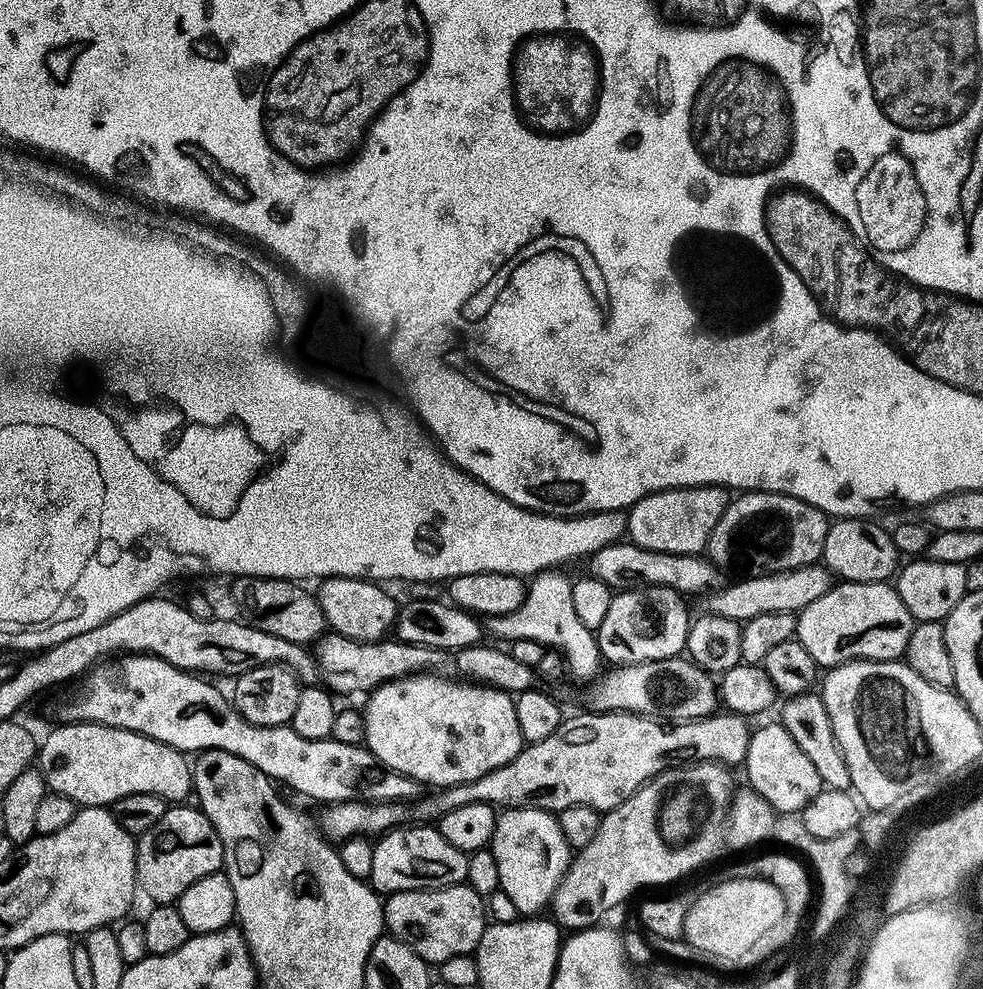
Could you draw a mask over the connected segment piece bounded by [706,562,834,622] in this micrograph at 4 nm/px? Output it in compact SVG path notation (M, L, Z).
M820 562L765 576L749 575L744 579L748 580L740 580L737 584L725 586L718 592L707 593L707 611L711 615L720 615L722 618L739 622L758 618L762 614L778 614L779 612L798 614L803 608L810 606L810 602L822 598L822 594L826 594L834 583L832 573Z

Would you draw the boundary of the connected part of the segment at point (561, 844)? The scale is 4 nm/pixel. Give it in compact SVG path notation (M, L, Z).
M510 808L499 813L494 830L494 838L490 845L494 854L494 862L498 862L498 878L500 879L500 892L508 895L508 900L517 908L519 915L532 918L549 907L552 903L564 875L568 873L569 865L574 859L574 850L562 832L559 819L553 813L537 808Z

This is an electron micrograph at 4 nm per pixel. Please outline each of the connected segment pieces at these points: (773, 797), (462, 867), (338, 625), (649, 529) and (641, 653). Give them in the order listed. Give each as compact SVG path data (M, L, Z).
M779 722L764 724L760 729L757 727L753 731L742 771L748 775L747 787L754 789L762 798L766 798L766 802L770 802L770 806L777 814L803 813L810 798L818 795L822 787L818 770L814 770L814 762L810 762L810 758L806 758L802 750L798 750L798 742L790 738L790 734Z
M401 826L381 835L373 843L374 866L370 883L377 892L391 894L423 888L448 888L468 879L468 856L458 851L446 838L442 838L436 826Z
M330 576L319 581L320 589L315 589L314 595L318 606L324 615L324 623L337 636L345 636L351 640L359 640L361 642L379 642L393 631L396 623L396 614L398 611L398 603L387 592L387 587L381 586L379 583L371 580L359 580L353 576Z
M717 484L693 488L667 488L664 492L652 492L627 509L627 539L651 552L679 556L703 553L708 547L708 539L714 526L718 526L718 518L722 518L726 510L729 499L729 489L719 488Z
M649 586L647 588L631 588L628 592L617 591L610 602L610 610L606 613L606 619L602 626L594 629L596 645L601 657L609 660L609 665L641 664L642 662L654 662L655 660L671 660L679 657L688 646L688 625L690 615L685 597L675 588L666 586Z

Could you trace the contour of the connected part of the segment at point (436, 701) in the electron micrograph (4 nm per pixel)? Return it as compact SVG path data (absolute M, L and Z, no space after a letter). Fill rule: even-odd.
M421 672L415 676L403 676L389 684L379 684L367 693L364 713L364 744L372 756L392 772L419 780L425 786L443 790L455 784L465 784L498 770L520 753L525 742L518 730L518 714L514 712L516 701L513 693L492 688L489 684L465 682L444 674Z

